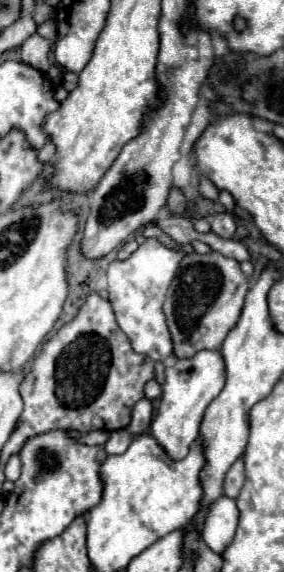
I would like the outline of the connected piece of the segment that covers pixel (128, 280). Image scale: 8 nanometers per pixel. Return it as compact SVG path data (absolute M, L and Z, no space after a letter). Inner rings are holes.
M147 238L145 244L141 244L137 252L133 252L127 260L111 262L107 268L109 302L117 316L117 324L129 336L133 350L149 356L155 362L163 362L173 354L173 342L169 340L163 302L181 258L181 252L165 248L155 238Z

